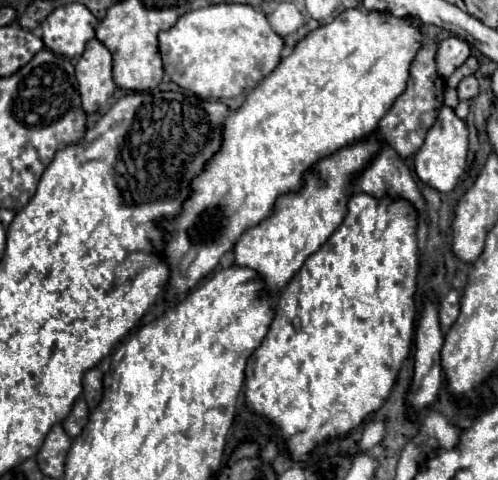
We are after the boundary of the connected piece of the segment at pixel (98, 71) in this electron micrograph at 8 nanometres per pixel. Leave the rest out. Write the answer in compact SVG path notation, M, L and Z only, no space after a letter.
M90 39L80 61L76 63L76 79L86 113L98 111L112 97L116 89L112 65L112 53L104 47L104 43L100 43L98 39Z

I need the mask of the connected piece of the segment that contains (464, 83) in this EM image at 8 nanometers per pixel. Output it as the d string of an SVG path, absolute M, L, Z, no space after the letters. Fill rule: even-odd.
M474 75L470 77L464 77L460 83L458 83L458 99L472 99L478 95L478 81Z

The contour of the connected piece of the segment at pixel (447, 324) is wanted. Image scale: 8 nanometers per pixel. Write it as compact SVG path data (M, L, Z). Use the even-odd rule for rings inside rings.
M452 289L440 301L440 329L442 329L442 333L450 331L452 323L458 319L458 315L460 315L460 293Z

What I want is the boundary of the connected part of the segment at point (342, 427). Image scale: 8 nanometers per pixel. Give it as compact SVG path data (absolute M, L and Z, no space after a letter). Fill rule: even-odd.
M354 193L348 199L348 213L342 221L342 225L330 235L330 239L320 247L320 251L312 253L304 267L290 279L290 283L284 287L284 291L278 295L276 305L274 305L274 319L272 325L260 343L260 347L250 355L248 365L246 365L246 403L252 411L266 415L270 421L274 421L280 427L280 437L286 441L286 447L290 455L300 461L306 459L308 453L328 437L338 437L346 435L350 429L360 425L370 413L378 411L384 399L388 397L396 375L402 367L402 361L409 356L412 333L414 333L414 315L416 315L416 303L414 303L414 293L416 293L416 279L418 279L418 239L416 239L416 229L418 229L418 213L414 205L402 197L390 197L384 195L380 199L370 197L366 193ZM292 317L300 317L302 327L296 331L292 327Z

